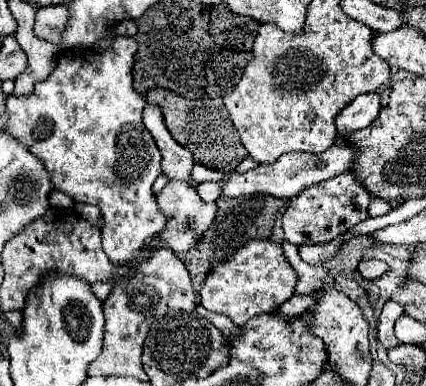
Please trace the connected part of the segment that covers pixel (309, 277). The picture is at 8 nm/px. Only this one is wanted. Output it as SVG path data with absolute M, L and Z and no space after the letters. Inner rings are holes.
M284 241L282 248L290 264L298 273L299 280L295 289L296 295L310 293L324 288L326 285L331 285L332 279L328 270L322 266L312 266L302 261L298 255L296 245Z

